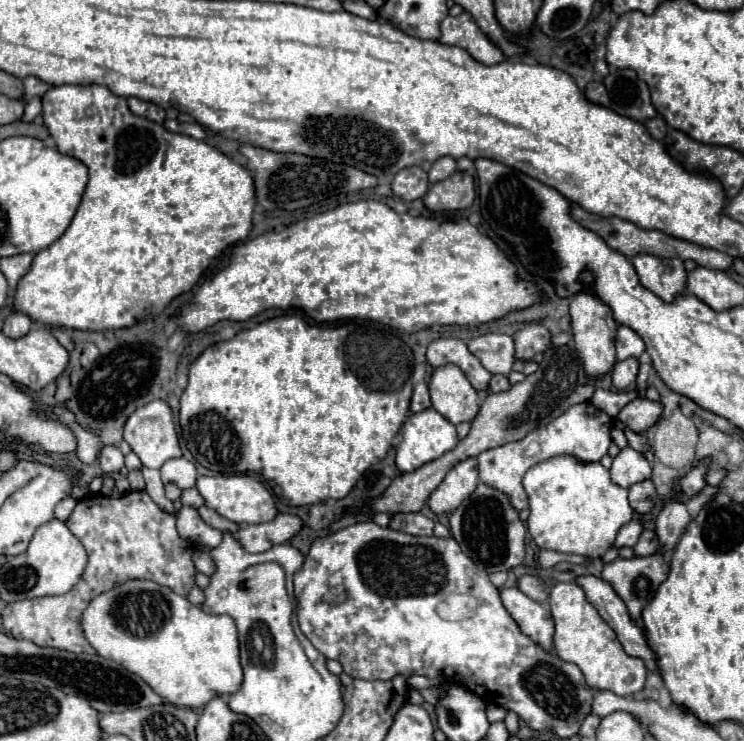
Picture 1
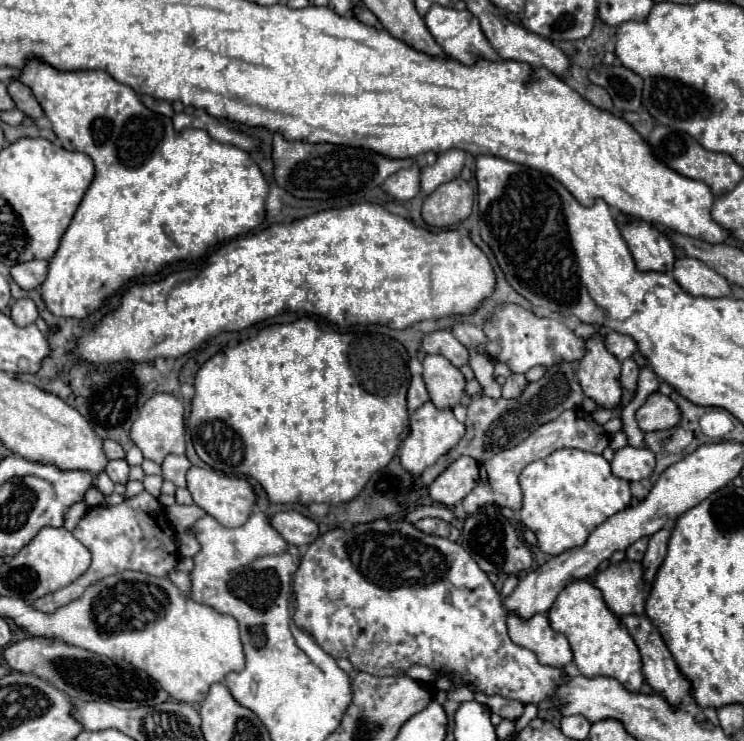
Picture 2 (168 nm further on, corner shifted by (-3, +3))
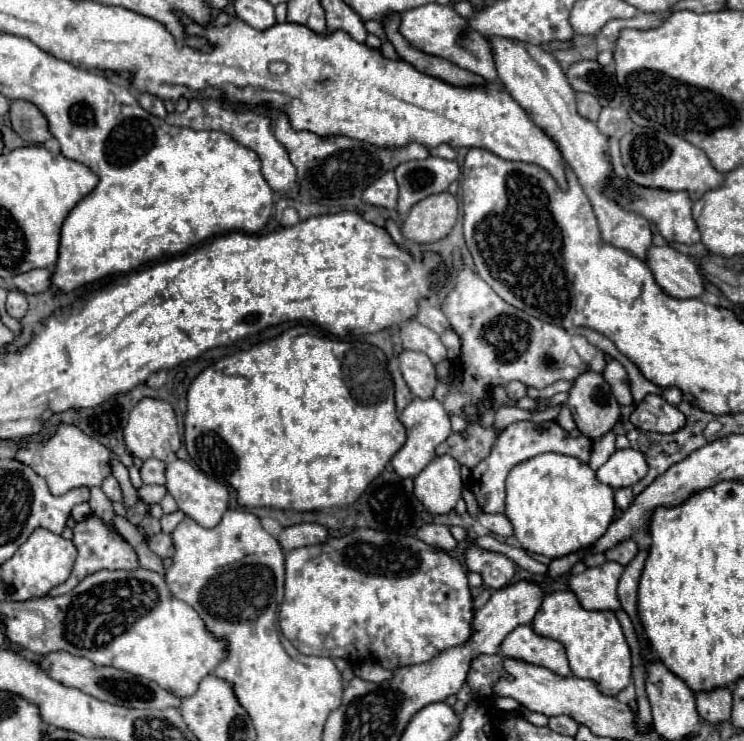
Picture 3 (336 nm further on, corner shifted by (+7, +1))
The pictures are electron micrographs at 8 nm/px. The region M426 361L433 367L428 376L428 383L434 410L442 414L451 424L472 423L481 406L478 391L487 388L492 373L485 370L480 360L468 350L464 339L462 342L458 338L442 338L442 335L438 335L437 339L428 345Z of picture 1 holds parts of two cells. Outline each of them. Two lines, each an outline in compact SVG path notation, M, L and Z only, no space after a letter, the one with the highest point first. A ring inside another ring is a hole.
M438 335L437 339L432 340L428 345L426 361L433 369L446 366L446 364L460 367L476 391L486 389L488 381L493 376L491 372L485 370L480 360L468 350L464 339L462 342L458 338L442 338L442 335Z
M454 364L433 369L428 376L432 407L451 424L472 423L480 410L478 391Z

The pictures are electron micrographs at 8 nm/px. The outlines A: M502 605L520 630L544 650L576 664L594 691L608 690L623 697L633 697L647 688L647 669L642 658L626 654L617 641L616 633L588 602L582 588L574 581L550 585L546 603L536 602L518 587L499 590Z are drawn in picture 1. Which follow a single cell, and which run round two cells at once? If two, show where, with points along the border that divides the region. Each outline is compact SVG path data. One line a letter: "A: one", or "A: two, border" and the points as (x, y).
A: two, border (546, 603), (553, 621), (553, 650)

